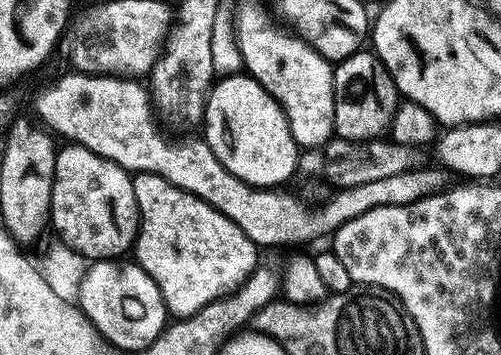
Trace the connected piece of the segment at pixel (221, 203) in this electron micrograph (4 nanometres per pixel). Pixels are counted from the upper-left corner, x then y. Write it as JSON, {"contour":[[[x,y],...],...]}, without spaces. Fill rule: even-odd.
{"contour":[[[68,71],[65,77],[60,77],[56,82],[53,83],[49,89],[44,90],[36,99],[36,113],[41,117],[39,120],[43,122],[45,126],[53,134],[59,135],[61,133],[65,138],[63,139],[68,143],[75,143],[86,147],[90,151],[94,151],[98,155],[102,155],[107,161],[112,161],[116,165],[121,165],[123,169],[128,170],[129,174],[135,175],[138,173],[156,173],[159,177],[166,178],[169,183],[174,187],[178,187],[182,191],[186,191],[190,195],[194,195],[198,199],[202,199],[210,207],[214,207],[214,211],[218,211],[222,215],[226,215],[226,219],[233,221],[235,225],[241,229],[241,231],[250,238],[250,240],[257,247],[264,247],[264,245],[296,245],[292,247],[304,247],[307,241],[316,241],[319,237],[327,238],[329,235],[335,233],[338,227],[342,227],[346,223],[350,223],[350,219],[358,219],[358,215],[366,215],[366,211],[370,211],[374,207],[402,207],[403,205],[409,205],[410,203],[418,203],[422,199],[434,196],[435,193],[442,193],[449,188],[450,180],[449,174],[445,172],[443,168],[435,167],[436,169],[420,169],[421,167],[413,167],[402,171],[402,175],[390,175],[390,179],[377,179],[375,183],[358,183],[358,187],[350,187],[349,189],[341,189],[333,192],[332,197],[324,205],[317,205],[315,207],[309,207],[305,202],[301,201],[299,196],[293,195],[292,197],[288,193],[280,193],[284,191],[277,191],[272,187],[257,187],[254,185],[247,185],[242,179],[238,179],[230,171],[226,171],[226,167],[222,167],[222,163],[214,155],[214,151],[210,151],[207,141],[203,139],[197,139],[197,141],[186,141],[182,145],[170,145],[159,133],[154,118],[154,106],[150,100],[150,93],[147,88],[144,89],[139,80],[136,79],[125,79],[122,77],[106,77],[103,75],[93,75],[90,73],[78,73],[75,71]]]}

